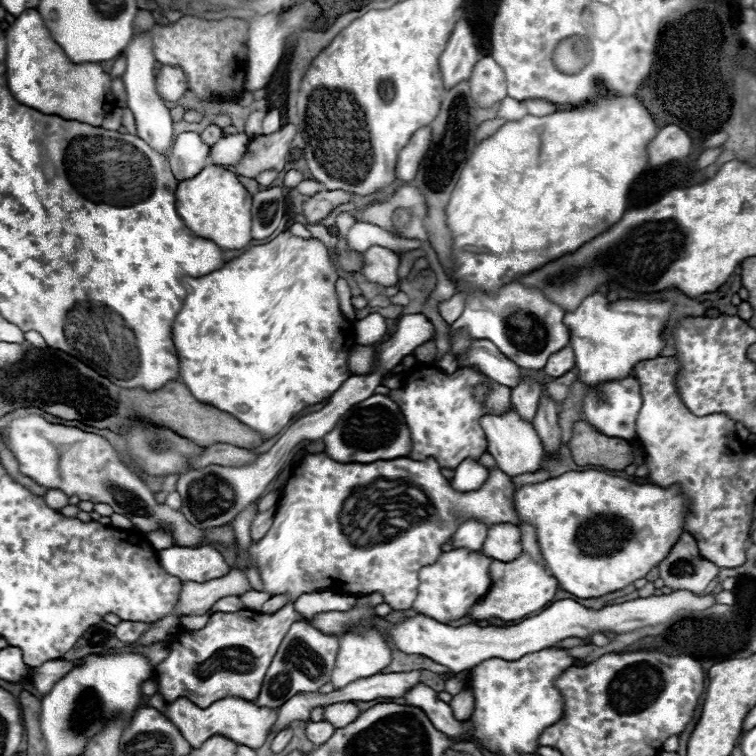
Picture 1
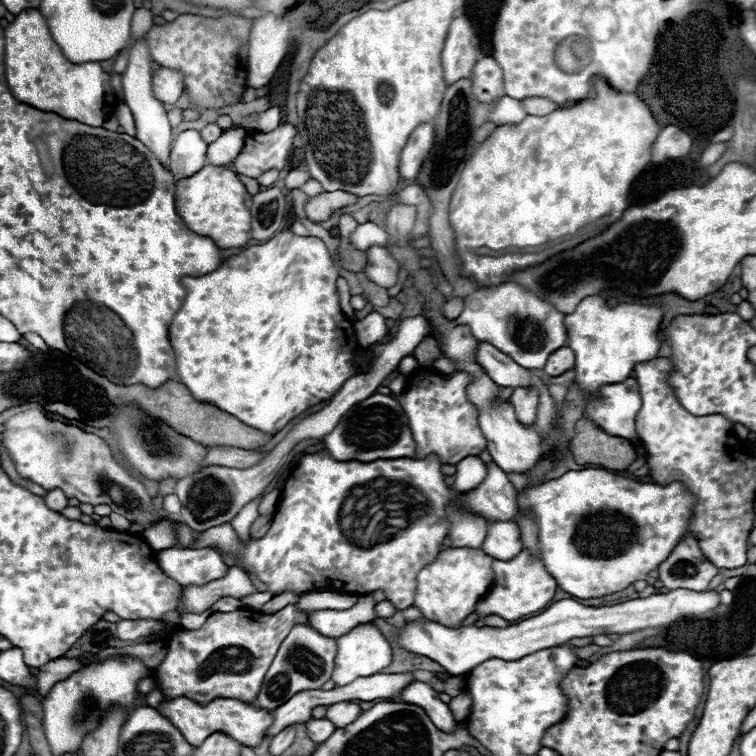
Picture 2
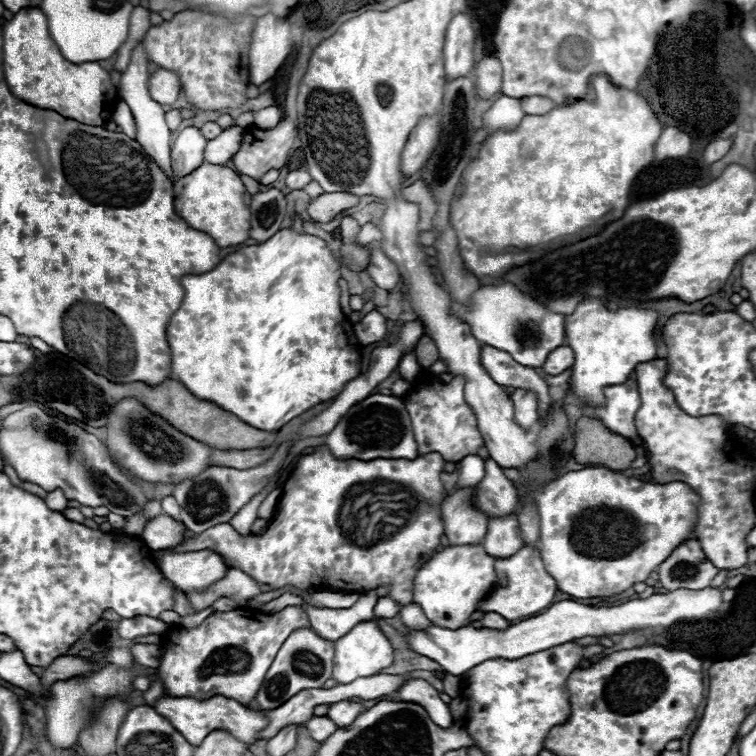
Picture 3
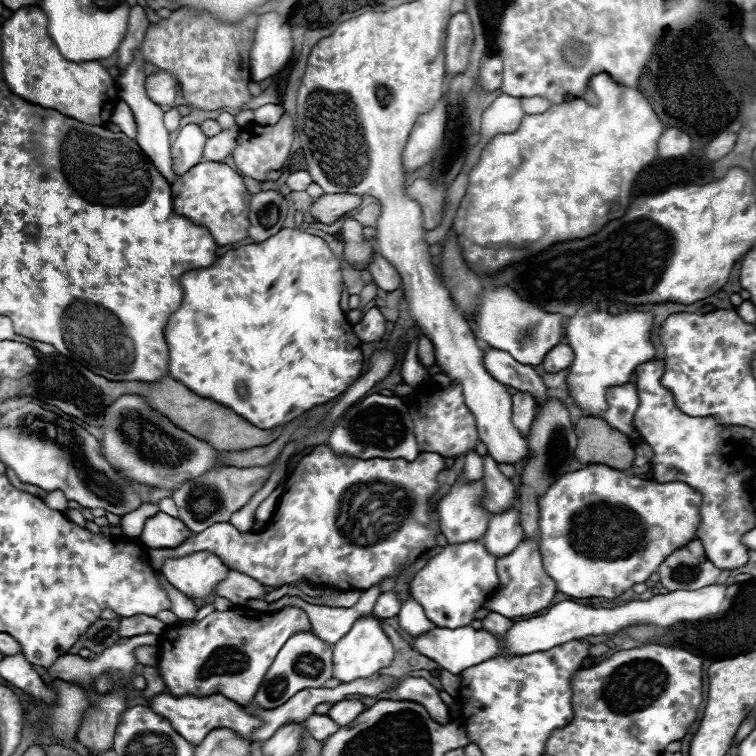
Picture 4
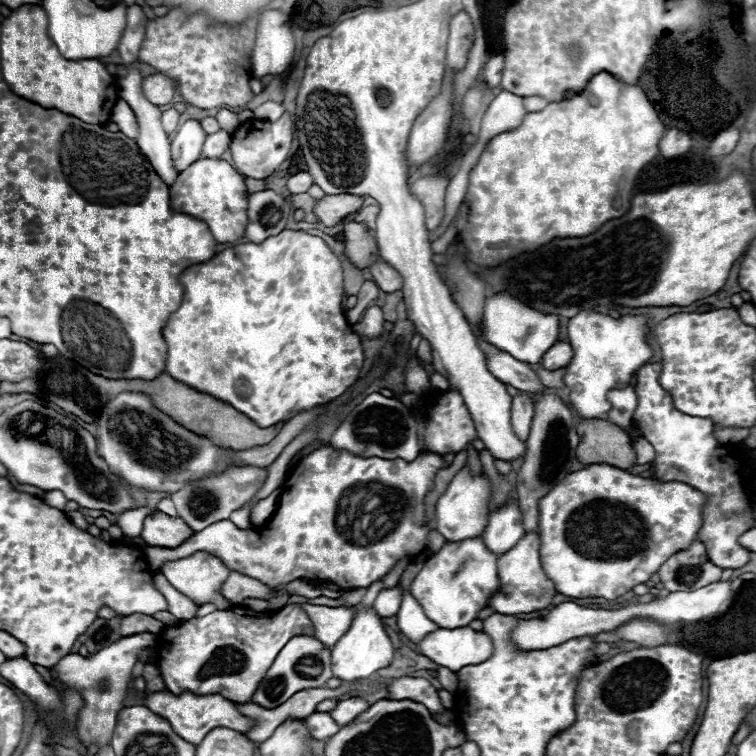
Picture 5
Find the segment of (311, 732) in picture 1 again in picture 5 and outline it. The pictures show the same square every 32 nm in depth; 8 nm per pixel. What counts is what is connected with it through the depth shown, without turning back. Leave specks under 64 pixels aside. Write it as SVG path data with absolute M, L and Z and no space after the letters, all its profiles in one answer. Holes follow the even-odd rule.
M328 712L310 714L306 718L306 724L308 724L312 738L316 738L316 740L328 740L330 736L334 736L340 730L340 726L334 722L334 718Z

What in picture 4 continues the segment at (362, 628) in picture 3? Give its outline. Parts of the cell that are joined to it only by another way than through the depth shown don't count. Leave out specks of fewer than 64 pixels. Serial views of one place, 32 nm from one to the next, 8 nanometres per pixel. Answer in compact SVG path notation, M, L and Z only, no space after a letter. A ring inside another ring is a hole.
M370 614L370 616L360 616L354 626L350 628L348 634L344 634L336 644L332 652L332 668L334 668L334 678L340 682L352 682L358 678L370 678L376 674L380 668L386 668L392 664L394 658L394 648L388 636L384 634L380 626L380 618Z

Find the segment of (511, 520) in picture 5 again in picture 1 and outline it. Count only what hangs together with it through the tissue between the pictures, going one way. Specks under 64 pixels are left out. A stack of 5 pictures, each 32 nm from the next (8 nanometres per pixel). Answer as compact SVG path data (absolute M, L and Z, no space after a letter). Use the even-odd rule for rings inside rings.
M510 522L490 526L482 552L492 560L500 560L500 562L514 560L518 554L522 554L520 528Z

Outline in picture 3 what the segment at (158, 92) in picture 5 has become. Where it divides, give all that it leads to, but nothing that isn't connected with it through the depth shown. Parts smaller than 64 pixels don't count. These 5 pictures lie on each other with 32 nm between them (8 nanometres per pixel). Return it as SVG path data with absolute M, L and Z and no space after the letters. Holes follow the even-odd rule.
M158 70L150 76L148 90L150 90L152 100L156 100L160 104L174 104L182 90L182 84L174 72Z

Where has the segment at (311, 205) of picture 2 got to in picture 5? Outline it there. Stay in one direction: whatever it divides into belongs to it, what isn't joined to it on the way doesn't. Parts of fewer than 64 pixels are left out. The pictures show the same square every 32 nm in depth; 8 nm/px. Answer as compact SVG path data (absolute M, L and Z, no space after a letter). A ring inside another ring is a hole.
M336 194L336 196L324 196L316 202L314 214L324 226L336 226L356 210L360 210L364 204L362 196L354 194Z

